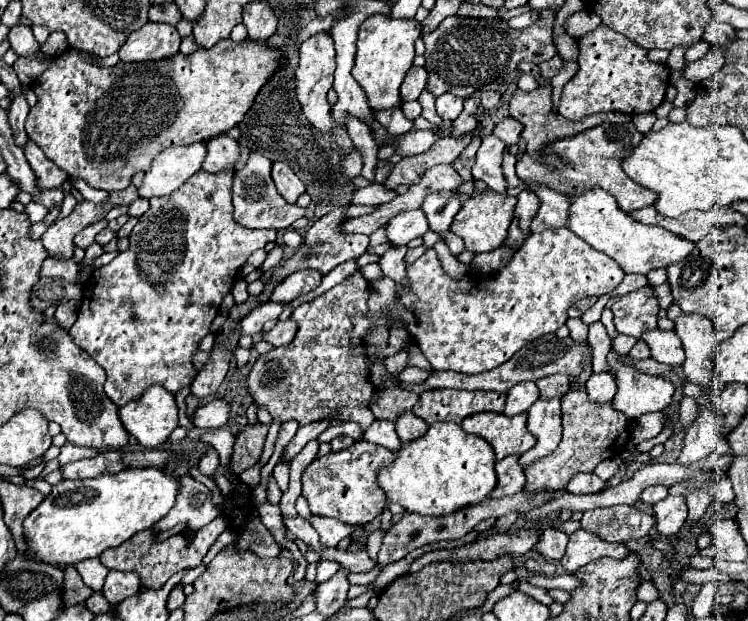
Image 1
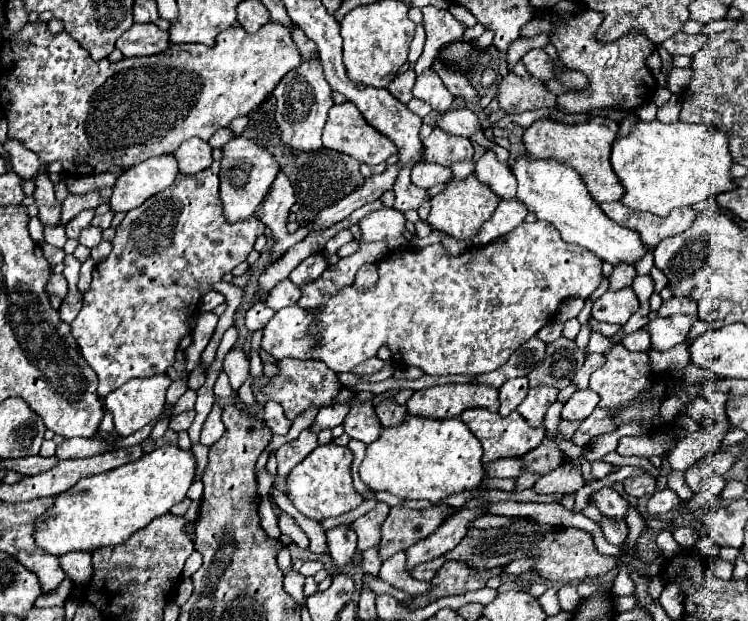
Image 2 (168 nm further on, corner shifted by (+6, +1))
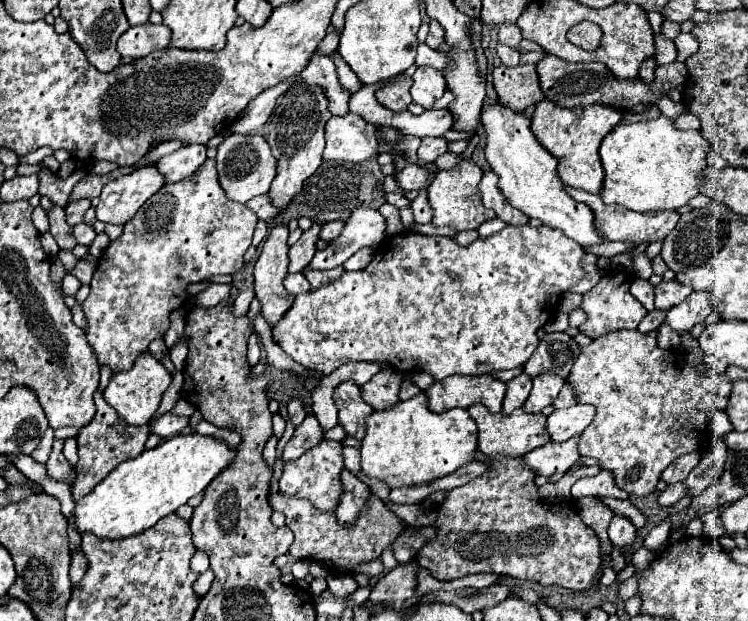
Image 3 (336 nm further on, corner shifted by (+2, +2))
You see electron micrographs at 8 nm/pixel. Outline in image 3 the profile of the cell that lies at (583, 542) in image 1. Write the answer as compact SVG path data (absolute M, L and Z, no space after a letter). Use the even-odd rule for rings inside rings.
M476 452L474 454L474 460L478 462L484 462L488 464L488 472L486 476L478 476L476 480L470 480L468 484L464 486L458 486L450 492L446 492L444 496L444 502L438 506L438 518L436 522L432 522L430 526L436 530L436 536L430 538L416 554L416 560L422 568L426 568L436 580L440 582L448 582L448 580L456 580L456 578L462 578L462 576L468 576L468 574L480 574L480 572L490 572L490 574L498 574L498 576L510 576L510 578L516 578L516 580L534 580L534 582L540 582L542 586L562 586L562 588L568 588L568 590L574 590L574 592L580 592L580 590L588 590L590 584L592 584L592 578L594 574L598 572L598 566L600 566L600 546L598 546L598 536L596 532L586 526L582 522L582 518L578 516L578 502L574 500L564 500L564 502L546 502L538 496L538 488L534 484L534 478L536 474L522 462L522 458L508 458L508 456L486 456L482 452Z

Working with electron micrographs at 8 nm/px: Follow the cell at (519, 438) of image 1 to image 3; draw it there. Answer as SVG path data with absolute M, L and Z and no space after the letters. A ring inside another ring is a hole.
M472 404L468 412L478 424L478 450L486 456L494 456L494 454L524 456L526 452L532 452L534 448L540 448L550 440L544 414L528 414L522 408L514 410L512 414L502 414L502 412L492 414L482 404Z

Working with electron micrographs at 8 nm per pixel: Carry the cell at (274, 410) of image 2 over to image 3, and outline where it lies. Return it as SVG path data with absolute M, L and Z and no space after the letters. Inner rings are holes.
M290 398L288 400L288 412L290 412L290 418L292 418L292 422L294 422L294 426L296 424L302 424L302 420L306 418L306 408L304 408L304 402L300 400L300 398Z

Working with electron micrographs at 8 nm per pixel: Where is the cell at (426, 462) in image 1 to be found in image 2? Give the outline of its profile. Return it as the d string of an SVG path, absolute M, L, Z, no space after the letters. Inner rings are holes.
M408 415L406 421L398 425L398 429L382 429L380 437L368 445L366 457L360 465L360 479L372 491L388 491L400 499L422 499L436 505L450 495L472 491L480 485L480 481L484 479L482 445L458 417L426 419Z

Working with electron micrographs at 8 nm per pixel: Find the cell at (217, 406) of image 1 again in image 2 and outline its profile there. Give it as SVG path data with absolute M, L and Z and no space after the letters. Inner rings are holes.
M194 409L192 411L184 411L178 417L170 419L170 429L174 429L174 431L186 431L192 425L194 417L196 417L196 411Z

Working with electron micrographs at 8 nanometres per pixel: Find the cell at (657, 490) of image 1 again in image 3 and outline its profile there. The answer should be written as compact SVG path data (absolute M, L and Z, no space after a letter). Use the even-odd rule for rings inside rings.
M614 330L608 332L608 336L592 340L588 346L580 348L566 384L572 386L578 404L596 406L592 424L580 434L578 440L580 456L596 458L602 470L614 474L618 488L638 496L652 494L664 468L668 468L668 464L672 464L678 456L700 450L704 436L710 432L712 412L726 410L732 390L732 380L726 374L716 374L710 368L700 372L698 366L686 362L684 354L662 350L658 346L658 330L648 334L638 330Z

